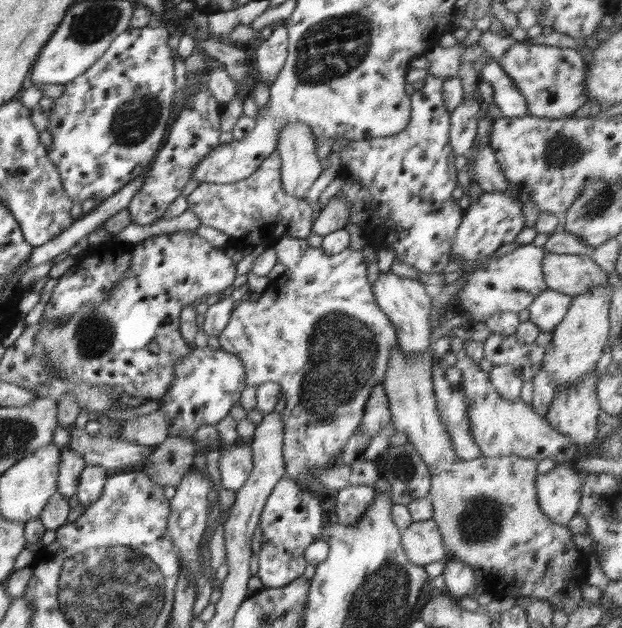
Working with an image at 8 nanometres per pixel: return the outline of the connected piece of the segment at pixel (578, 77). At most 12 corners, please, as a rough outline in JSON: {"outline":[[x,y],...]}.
{"outline":[[515,42],[499,64],[529,116],[587,102],[577,50]]}

